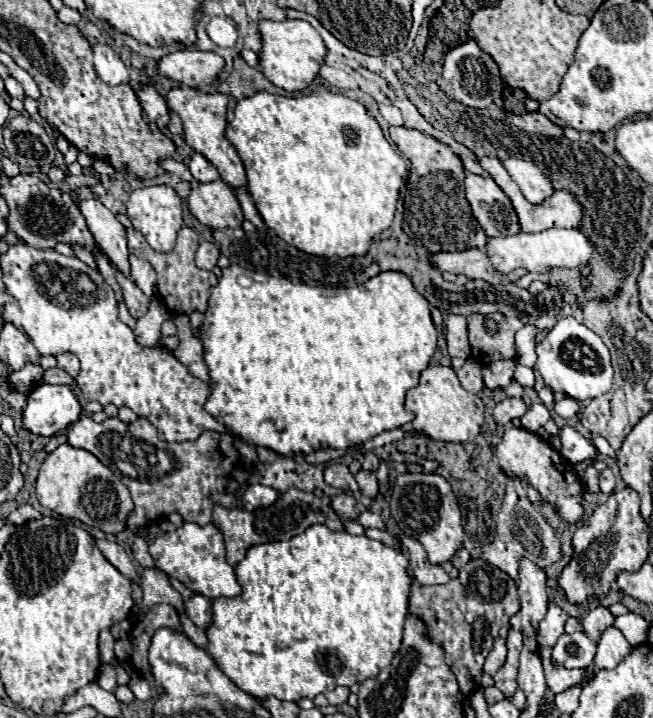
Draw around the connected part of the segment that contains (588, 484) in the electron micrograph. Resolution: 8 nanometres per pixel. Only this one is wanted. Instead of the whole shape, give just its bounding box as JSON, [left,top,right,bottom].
[582,467,600,493]

